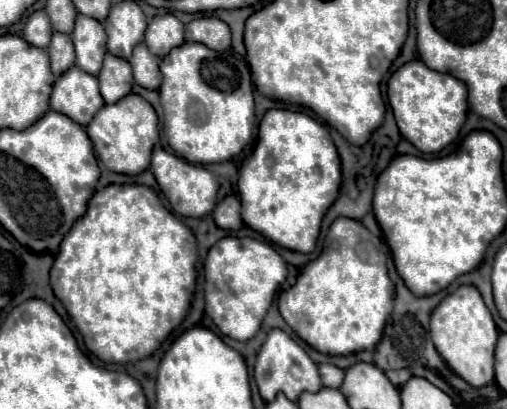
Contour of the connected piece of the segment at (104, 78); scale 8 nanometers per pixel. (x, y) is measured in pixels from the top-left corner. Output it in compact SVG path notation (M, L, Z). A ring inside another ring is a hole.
M111 53L105 55L103 67L97 79L99 79L99 89L101 89L105 103L119 101L123 95L129 95L133 87L131 65L125 59L119 59Z

